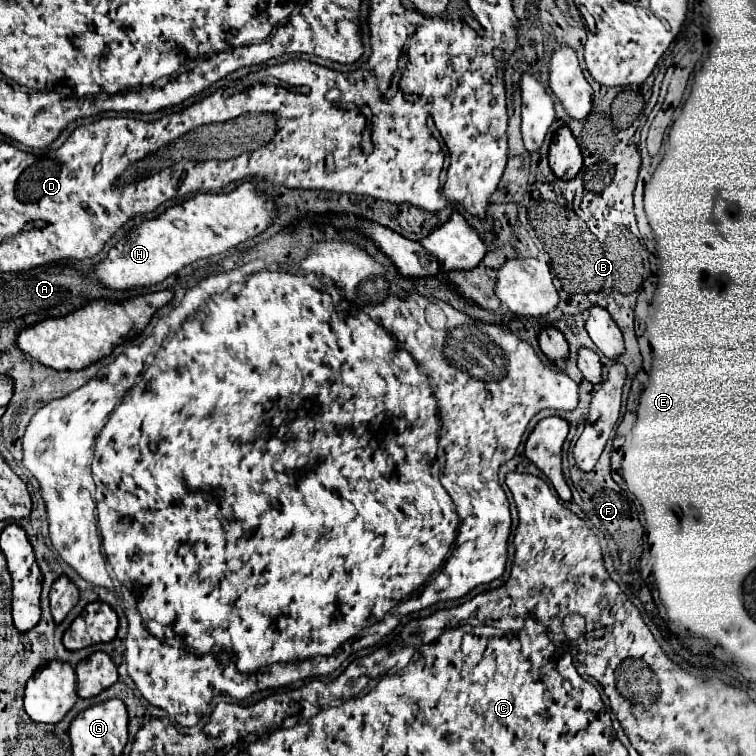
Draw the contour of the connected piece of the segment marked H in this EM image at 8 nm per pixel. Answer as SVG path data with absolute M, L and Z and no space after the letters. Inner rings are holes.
M249 182L229 194L197 194L179 206L167 208L161 216L131 228L129 234L109 250L107 258L95 264L85 276L99 280L101 286L113 292L153 286L195 260L211 258L257 236L269 226L273 208L271 198L255 192L255 186Z

